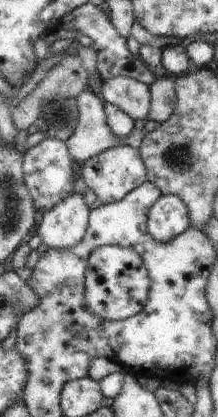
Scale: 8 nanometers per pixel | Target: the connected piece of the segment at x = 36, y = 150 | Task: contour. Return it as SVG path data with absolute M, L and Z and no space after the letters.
M44 138L23 155L23 171L26 186L29 189L35 209L46 213L74 194L75 180L79 176L79 164L71 157L66 141L56 138Z

